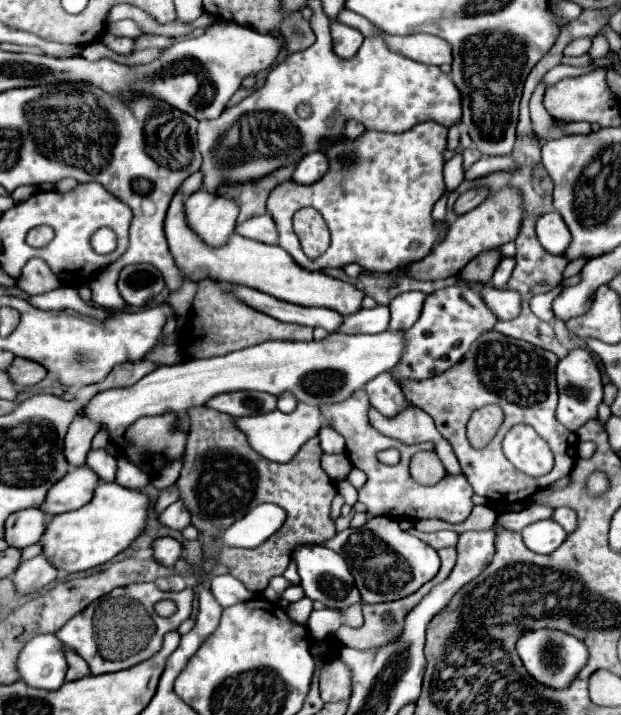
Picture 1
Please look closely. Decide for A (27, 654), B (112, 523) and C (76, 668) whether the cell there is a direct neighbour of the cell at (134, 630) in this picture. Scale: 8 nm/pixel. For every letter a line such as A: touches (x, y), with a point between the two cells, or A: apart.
A: touches (60, 639)
B: apart
C: touches (81, 657)

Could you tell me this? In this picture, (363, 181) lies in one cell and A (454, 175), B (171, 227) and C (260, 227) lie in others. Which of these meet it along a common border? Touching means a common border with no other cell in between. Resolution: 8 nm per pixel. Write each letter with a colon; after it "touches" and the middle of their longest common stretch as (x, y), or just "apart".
A: touches (443, 177)
B: touches (295, 262)
C: touches (274, 226)

